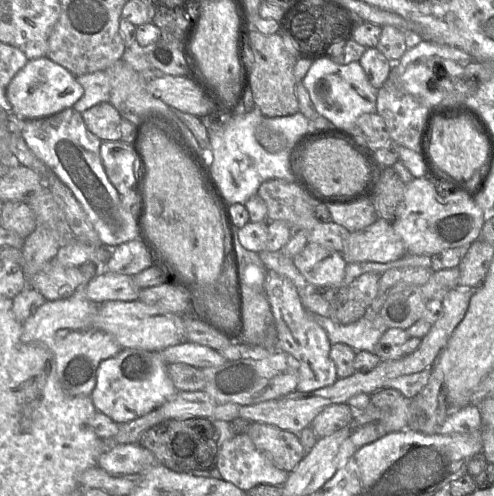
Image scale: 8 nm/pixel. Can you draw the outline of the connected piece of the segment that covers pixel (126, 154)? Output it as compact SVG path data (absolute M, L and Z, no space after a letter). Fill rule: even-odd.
M102 141L100 157L108 179L120 195L129 192L134 184L138 158L134 142L130 144L115 141Z

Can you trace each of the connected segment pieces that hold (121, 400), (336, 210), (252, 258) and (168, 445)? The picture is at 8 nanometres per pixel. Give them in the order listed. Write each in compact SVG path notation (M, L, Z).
M122 349L98 366L96 386L90 396L94 406L118 424L152 412L178 392L168 374L168 365L159 351Z
M356 198L347 202L328 202L331 221L343 226L350 233L373 224L379 217L371 200Z
M235 240L235 251L241 275L243 335L245 344L264 346L266 349L277 349L277 330L271 306L263 290L267 268L259 258L258 253L246 250Z
M208 417L170 419L161 422L144 432L139 443L150 450L159 463L175 472L211 471L216 466L216 429Z

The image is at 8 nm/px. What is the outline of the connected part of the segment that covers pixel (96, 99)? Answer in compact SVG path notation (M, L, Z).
M96 71L75 77L84 89L83 96L72 106L77 112L83 113L96 104L109 101L111 86L106 71Z

